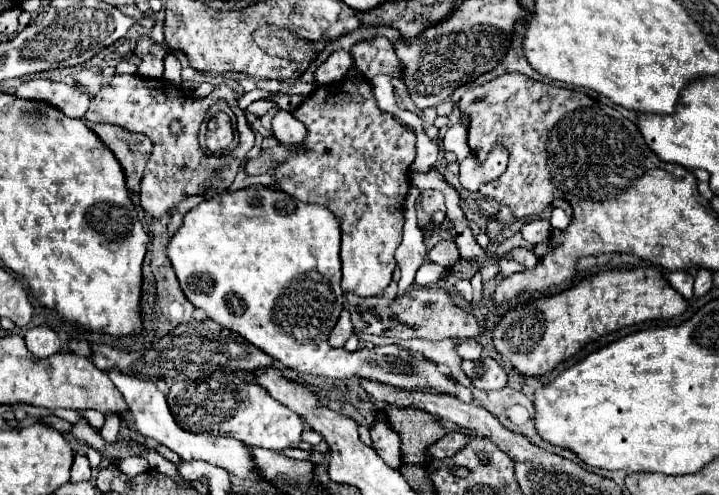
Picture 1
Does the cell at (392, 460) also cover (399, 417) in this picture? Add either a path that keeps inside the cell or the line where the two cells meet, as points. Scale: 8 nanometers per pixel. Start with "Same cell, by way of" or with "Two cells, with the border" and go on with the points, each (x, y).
Two cells, with the border (380, 416), (385, 417), (387, 424), (389, 424), (389, 426), (399, 435), (400, 465)

